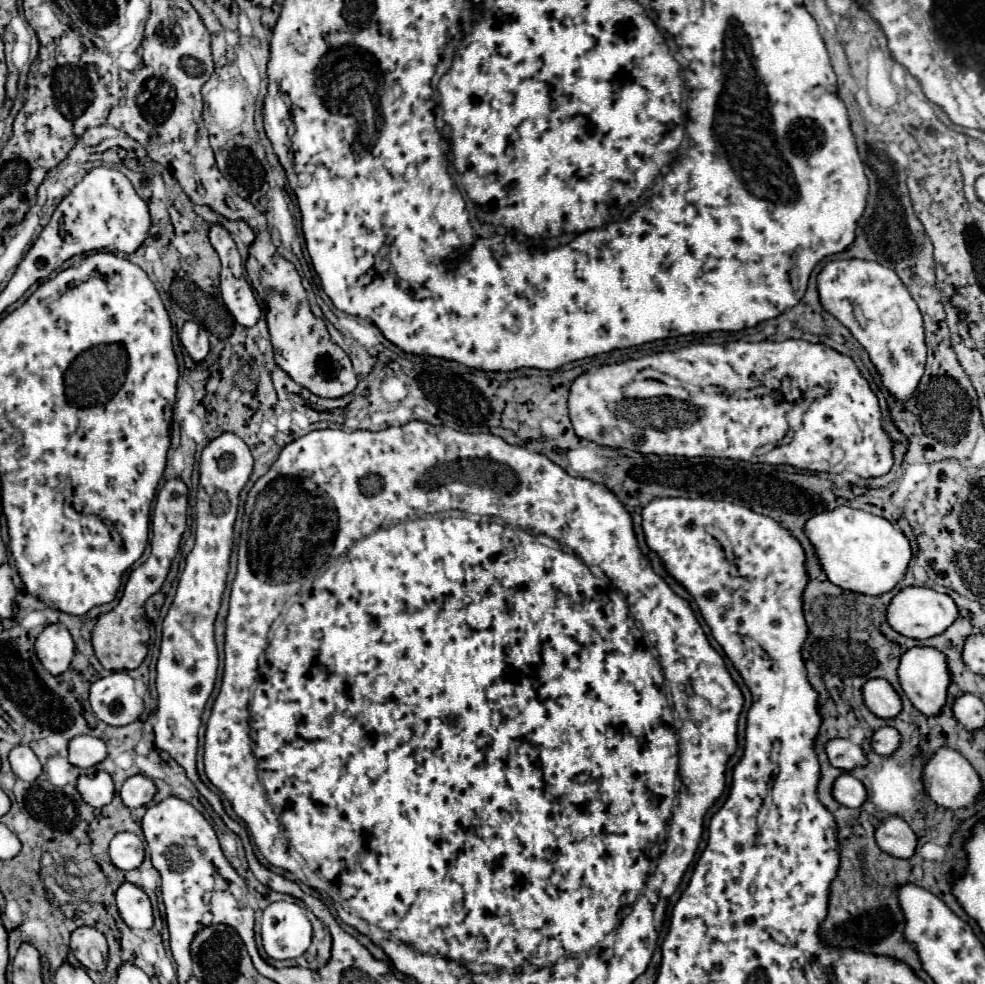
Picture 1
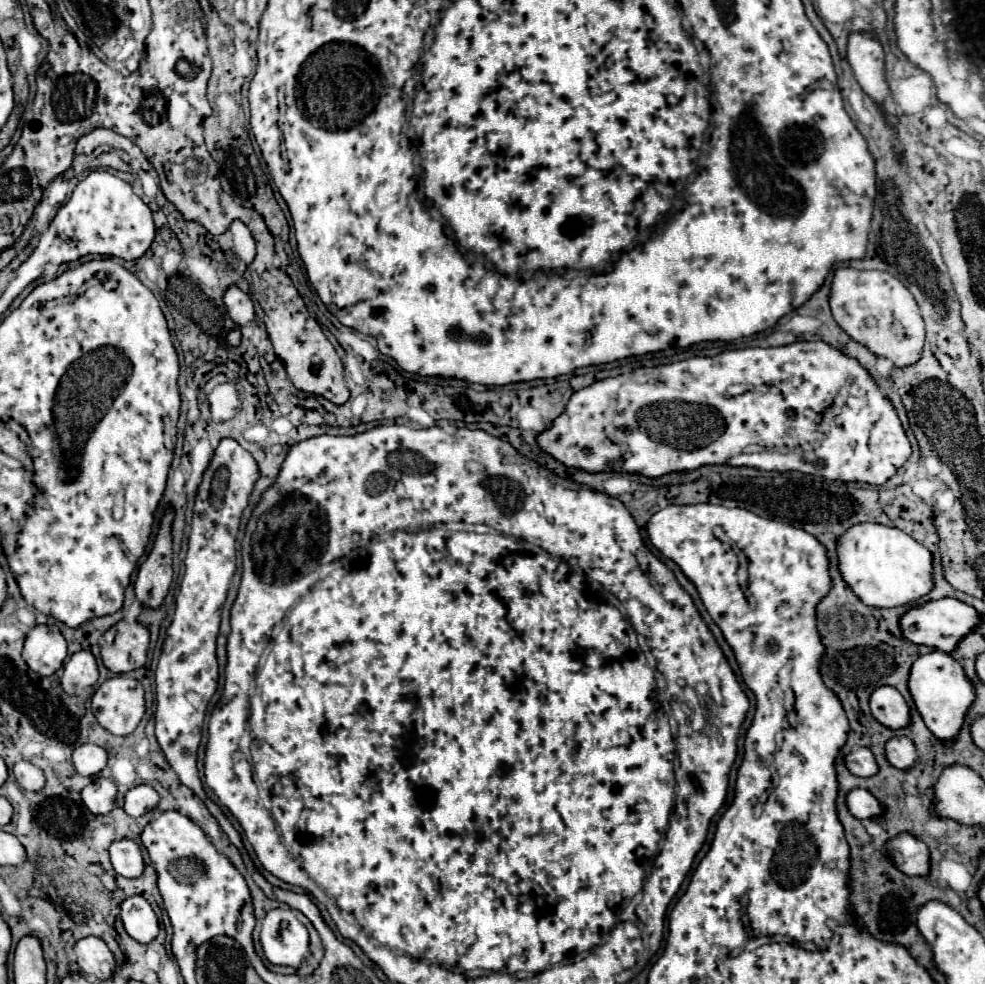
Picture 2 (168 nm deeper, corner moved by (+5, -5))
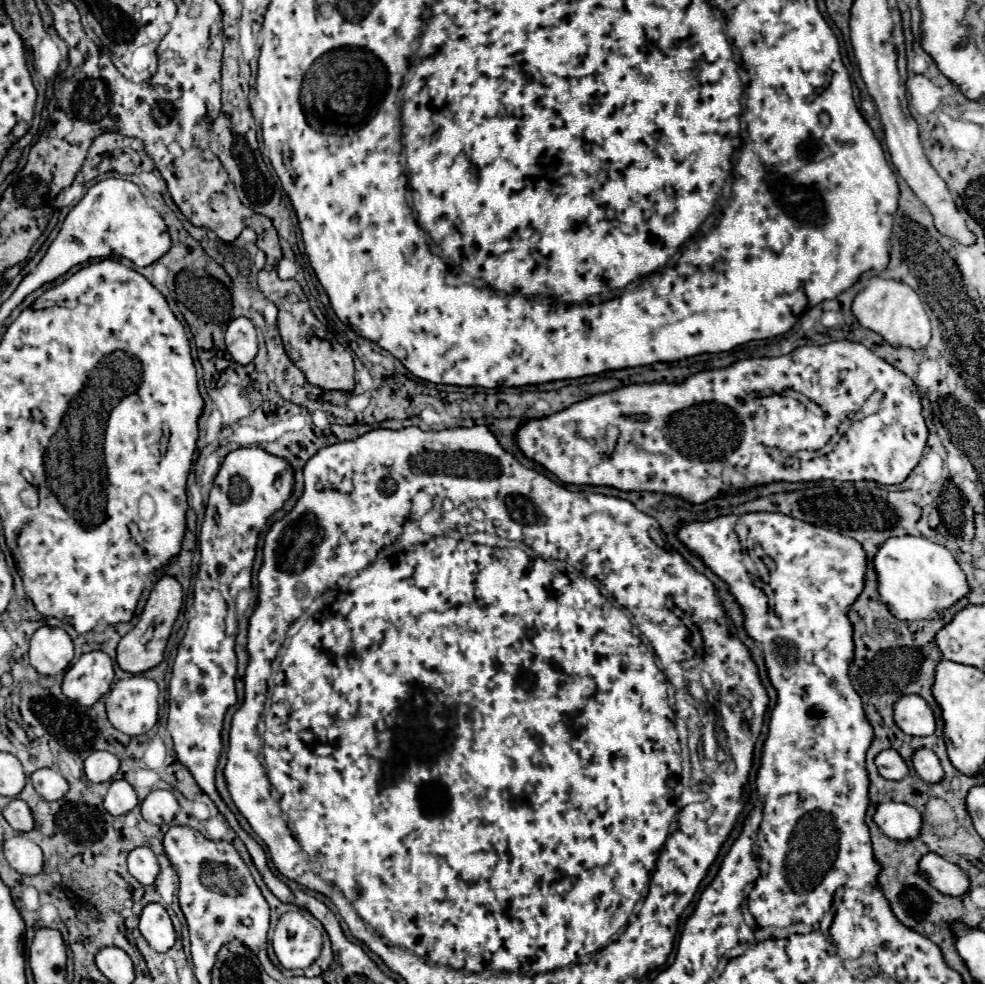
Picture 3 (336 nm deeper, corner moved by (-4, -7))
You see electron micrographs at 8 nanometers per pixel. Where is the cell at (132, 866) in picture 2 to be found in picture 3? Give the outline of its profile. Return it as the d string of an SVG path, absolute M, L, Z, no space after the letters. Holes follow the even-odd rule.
M136 847L128 853L128 871L142 885L152 885L158 875L158 861L152 849Z

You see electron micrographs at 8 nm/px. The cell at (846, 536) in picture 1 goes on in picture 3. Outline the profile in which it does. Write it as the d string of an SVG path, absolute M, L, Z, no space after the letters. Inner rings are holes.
M888 537L872 559L880 601L896 619L932 619L938 609L946 609L968 593L964 571L954 561L952 553L924 537Z

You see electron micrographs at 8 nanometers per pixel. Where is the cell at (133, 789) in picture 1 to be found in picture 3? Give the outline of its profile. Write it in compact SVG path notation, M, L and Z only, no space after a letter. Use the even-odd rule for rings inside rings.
M156 789L152 791L140 805L142 809L142 817L150 823L170 823L172 817L178 811L178 801L172 795L172 791L164 791L164 789Z

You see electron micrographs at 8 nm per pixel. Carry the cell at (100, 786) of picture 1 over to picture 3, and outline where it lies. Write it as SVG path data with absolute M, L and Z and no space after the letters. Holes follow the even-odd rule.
M112 781L106 797L104 797L104 809L110 815L124 815L132 811L138 805L136 791L126 781Z

